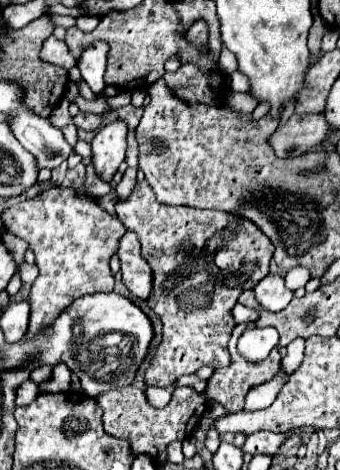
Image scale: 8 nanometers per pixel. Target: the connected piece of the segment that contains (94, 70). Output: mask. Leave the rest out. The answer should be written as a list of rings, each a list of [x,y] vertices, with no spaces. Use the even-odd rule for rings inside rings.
[[[93,41],[77,59],[75,67],[79,69],[83,81],[91,87],[91,91],[95,95],[101,95],[105,89],[103,83],[103,75],[105,75],[105,59],[107,59],[107,52],[109,45],[105,41]],[[103,59],[103,61],[100,61]]]

